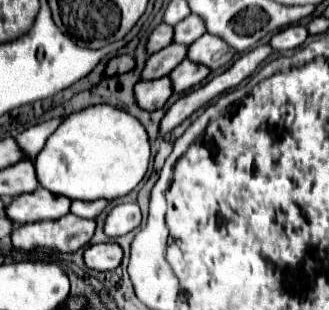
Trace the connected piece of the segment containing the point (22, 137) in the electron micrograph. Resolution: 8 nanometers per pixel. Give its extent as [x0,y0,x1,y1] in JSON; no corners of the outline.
[16,117,66,161]

